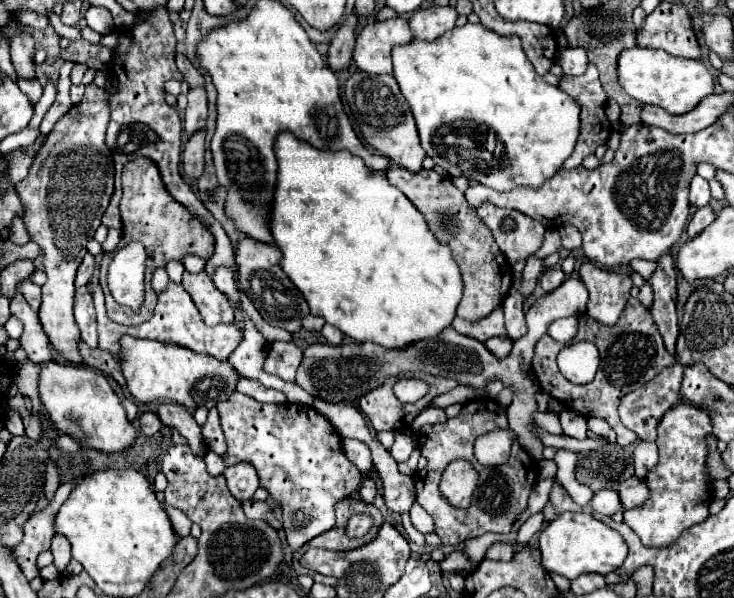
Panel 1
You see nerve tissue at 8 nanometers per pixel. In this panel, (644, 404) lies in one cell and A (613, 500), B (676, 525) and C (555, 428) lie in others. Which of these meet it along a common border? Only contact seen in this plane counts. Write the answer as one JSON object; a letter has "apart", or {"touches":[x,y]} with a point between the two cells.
{"A":"apart","B":{"touches":[661,419]},"C":"apart"}

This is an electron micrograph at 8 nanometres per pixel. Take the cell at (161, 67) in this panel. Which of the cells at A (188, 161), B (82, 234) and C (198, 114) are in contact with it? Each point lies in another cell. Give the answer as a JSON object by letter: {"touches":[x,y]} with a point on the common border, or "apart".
{"A":{"touches":[180,162]},"B":{"touches":[111,158]},"C":{"touches":[181,123]}}

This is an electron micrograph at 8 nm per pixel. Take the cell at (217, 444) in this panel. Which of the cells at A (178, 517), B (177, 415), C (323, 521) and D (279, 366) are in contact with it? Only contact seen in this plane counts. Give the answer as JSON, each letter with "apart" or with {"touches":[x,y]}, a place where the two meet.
{"A":"apart","B":{"touches":[203,438]},"C":{"touches":[222,429]},"D":"apart"}

